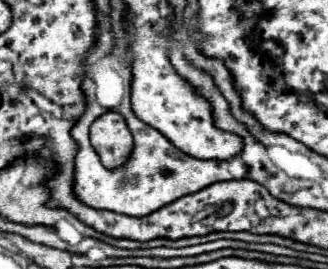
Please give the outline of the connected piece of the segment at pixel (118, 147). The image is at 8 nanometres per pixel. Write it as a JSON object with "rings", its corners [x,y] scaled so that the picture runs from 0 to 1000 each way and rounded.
{"rings":[[[348,409],[311,424],[274,468],[274,528],[323,625],[366,617],[402,550],[402,506],[372,431]]]}

